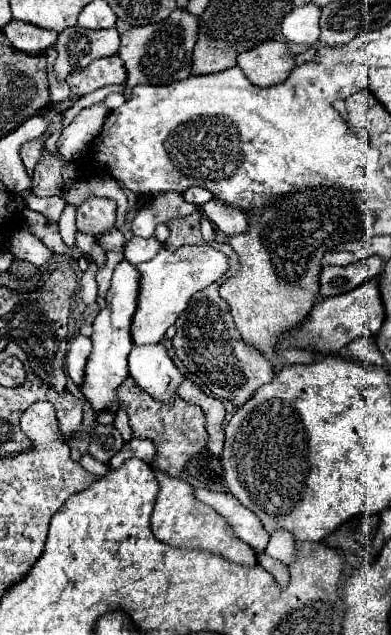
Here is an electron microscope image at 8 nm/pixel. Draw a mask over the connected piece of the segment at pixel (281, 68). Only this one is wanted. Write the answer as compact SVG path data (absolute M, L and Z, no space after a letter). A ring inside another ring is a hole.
M268 40L238 58L238 68L260 88L282 84L294 70L294 54L284 42Z

